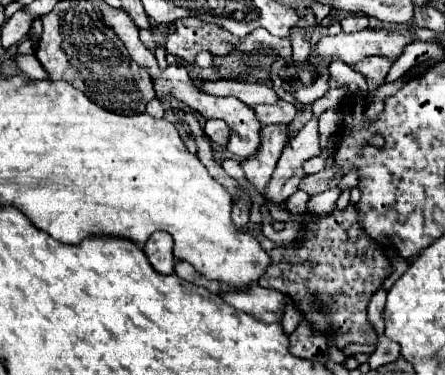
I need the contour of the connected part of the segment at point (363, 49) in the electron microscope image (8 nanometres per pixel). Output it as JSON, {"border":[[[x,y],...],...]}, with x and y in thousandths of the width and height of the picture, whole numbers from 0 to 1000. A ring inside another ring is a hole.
{"border":[[[816,77],[789,93],[762,88],[753,99],[739,93],[721,104],[694,163],[717,173],[739,173],[748,157],[766,157],[784,179],[834,147],[888,163],[901,152],[906,131],[928,109],[937,109],[937,99],[919,77],[888,77],[888,83]]]}

